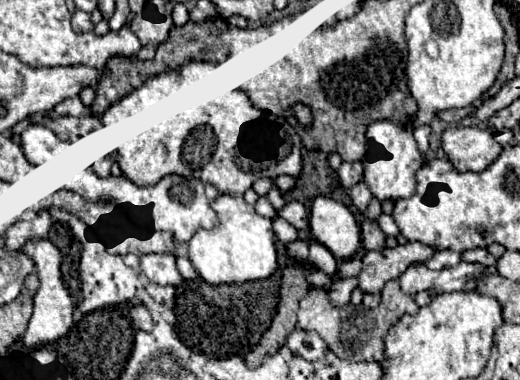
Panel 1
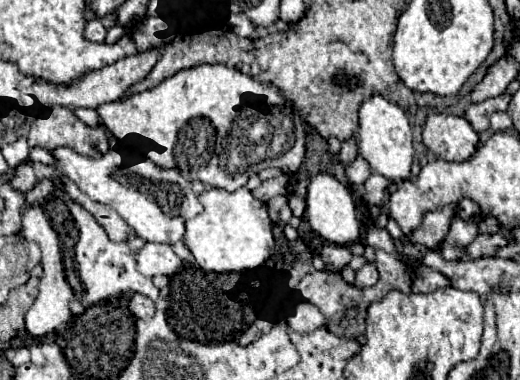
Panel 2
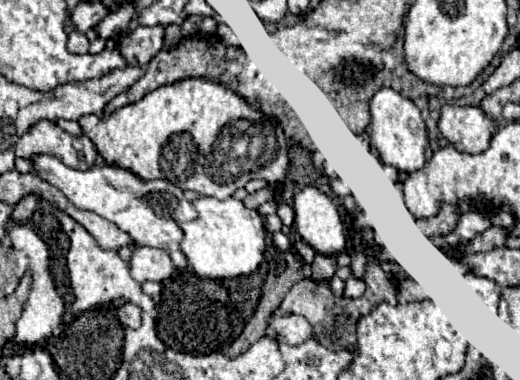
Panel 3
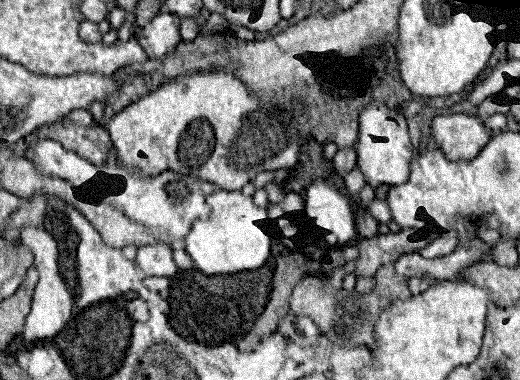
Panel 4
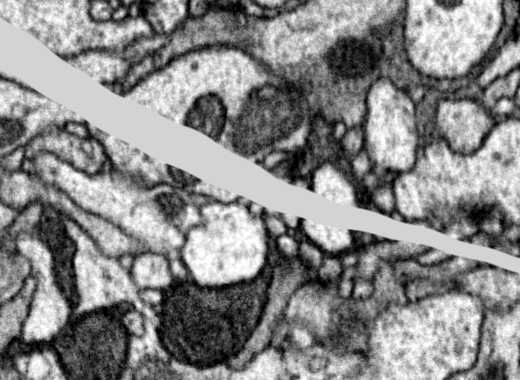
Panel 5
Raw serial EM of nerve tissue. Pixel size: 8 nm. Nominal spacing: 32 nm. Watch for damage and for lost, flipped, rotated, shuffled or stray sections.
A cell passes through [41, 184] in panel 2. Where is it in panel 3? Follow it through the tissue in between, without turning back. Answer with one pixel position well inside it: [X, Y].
[22, 208]

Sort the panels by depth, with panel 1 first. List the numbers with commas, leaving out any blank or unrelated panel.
1, 4, 5, 3, 2

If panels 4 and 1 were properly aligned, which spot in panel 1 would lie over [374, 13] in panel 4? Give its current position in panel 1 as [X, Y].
[379, 21]

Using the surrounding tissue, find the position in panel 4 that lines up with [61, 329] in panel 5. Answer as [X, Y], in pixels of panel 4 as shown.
[64, 323]

